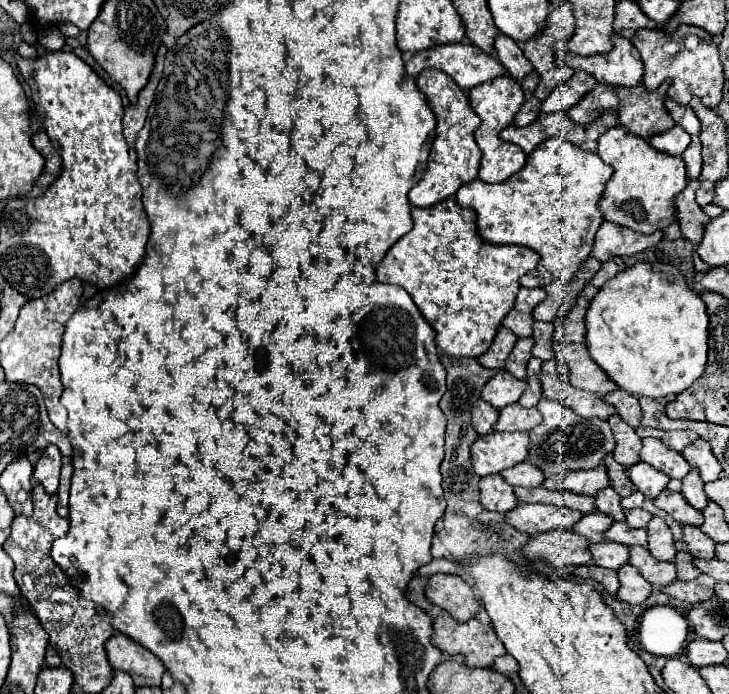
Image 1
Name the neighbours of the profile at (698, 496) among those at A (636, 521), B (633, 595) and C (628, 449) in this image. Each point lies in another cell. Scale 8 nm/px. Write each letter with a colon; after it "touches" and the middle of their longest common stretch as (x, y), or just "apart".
A: apart
B: apart
C: apart

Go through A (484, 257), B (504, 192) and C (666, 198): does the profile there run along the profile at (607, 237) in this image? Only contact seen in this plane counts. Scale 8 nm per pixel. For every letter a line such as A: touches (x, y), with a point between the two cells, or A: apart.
A: apart
B: touches (594, 238)
C: touches (632, 229)

